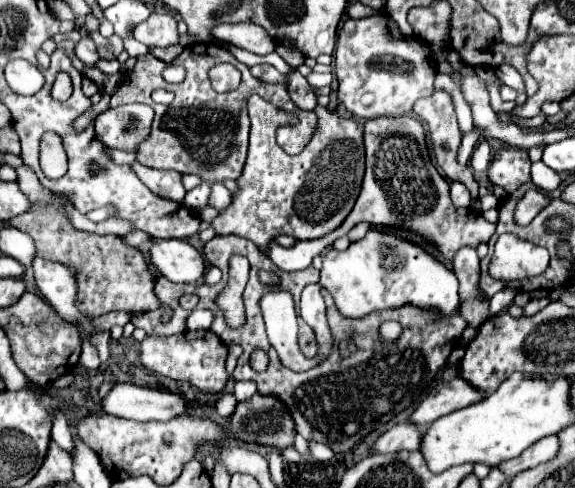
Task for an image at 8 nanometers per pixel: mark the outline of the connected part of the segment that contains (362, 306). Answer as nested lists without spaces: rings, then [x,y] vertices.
[[[372,227],[364,239],[350,243],[346,251],[328,249],[322,257],[320,285],[330,291],[338,311],[344,317],[364,317],[372,311],[394,309],[406,303],[438,309],[452,315],[458,305],[458,279],[454,271],[422,245]]]

